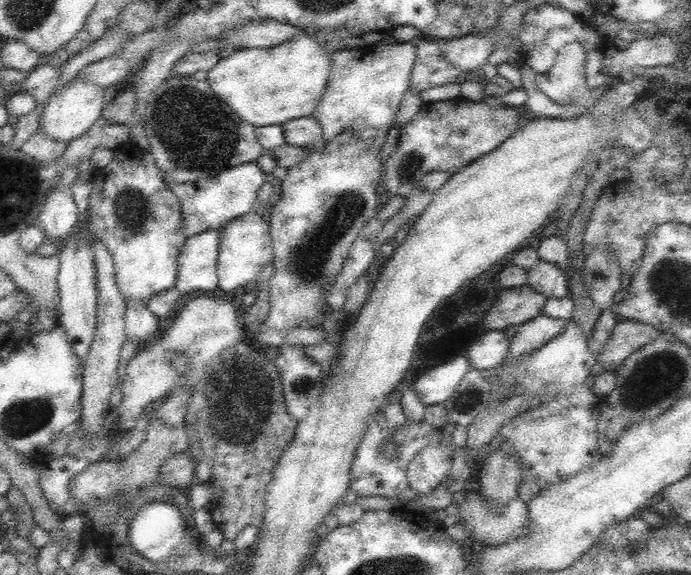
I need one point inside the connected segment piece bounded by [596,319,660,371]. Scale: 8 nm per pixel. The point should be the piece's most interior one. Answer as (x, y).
(627, 336)

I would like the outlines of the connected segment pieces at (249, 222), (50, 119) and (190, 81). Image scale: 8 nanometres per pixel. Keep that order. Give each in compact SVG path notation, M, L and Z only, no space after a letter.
M250 211L245 216L228 221L220 228L220 248L217 262L217 278L220 290L234 292L256 280L262 268L273 264L274 248L269 234L269 224L262 214Z
M72 78L64 88L52 94L45 104L39 120L39 131L48 138L67 143L82 136L101 117L101 112L104 110L103 98L104 88L98 88L95 84L78 82Z
M193 75L169 77L156 87L148 95L147 107L141 117L142 128L149 142L148 150L154 155L167 187L203 177L213 177L239 164L255 163L265 152L255 135L255 126L240 120L221 98L216 98L216 93L211 89L207 79L197 80Z

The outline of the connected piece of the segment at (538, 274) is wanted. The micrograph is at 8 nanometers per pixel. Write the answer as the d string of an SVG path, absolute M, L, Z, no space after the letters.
M542 261L528 271L527 284L546 299L569 296L567 273L560 267Z

